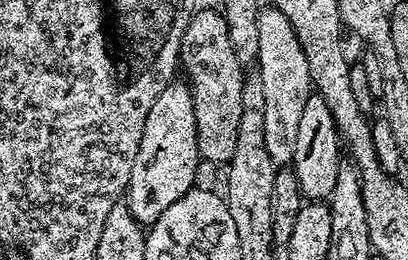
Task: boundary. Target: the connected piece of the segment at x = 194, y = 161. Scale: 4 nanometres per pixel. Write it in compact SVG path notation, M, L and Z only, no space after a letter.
M173 80L169 86L162 88L162 96L154 100L154 108L150 108L150 116L146 116L146 128L142 132L142 144L138 144L138 156L134 156L134 168L130 168L130 180L126 191L126 205L134 220L144 228L151 227L153 222L174 204L174 200L182 200L186 192L196 185L196 169L202 166L198 140L196 139L196 121L194 120L194 100L192 89L187 81Z

